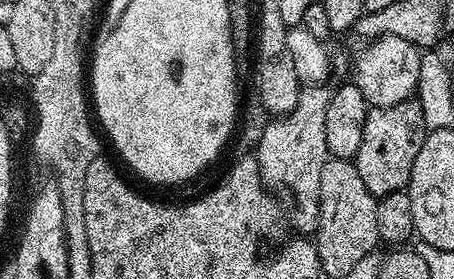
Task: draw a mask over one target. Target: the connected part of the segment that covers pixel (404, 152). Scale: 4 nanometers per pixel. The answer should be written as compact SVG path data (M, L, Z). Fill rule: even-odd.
M409 98L387 108L371 107L367 111L360 150L356 150L353 163L375 198L403 191L409 185L412 162L420 154L427 131L417 99Z

